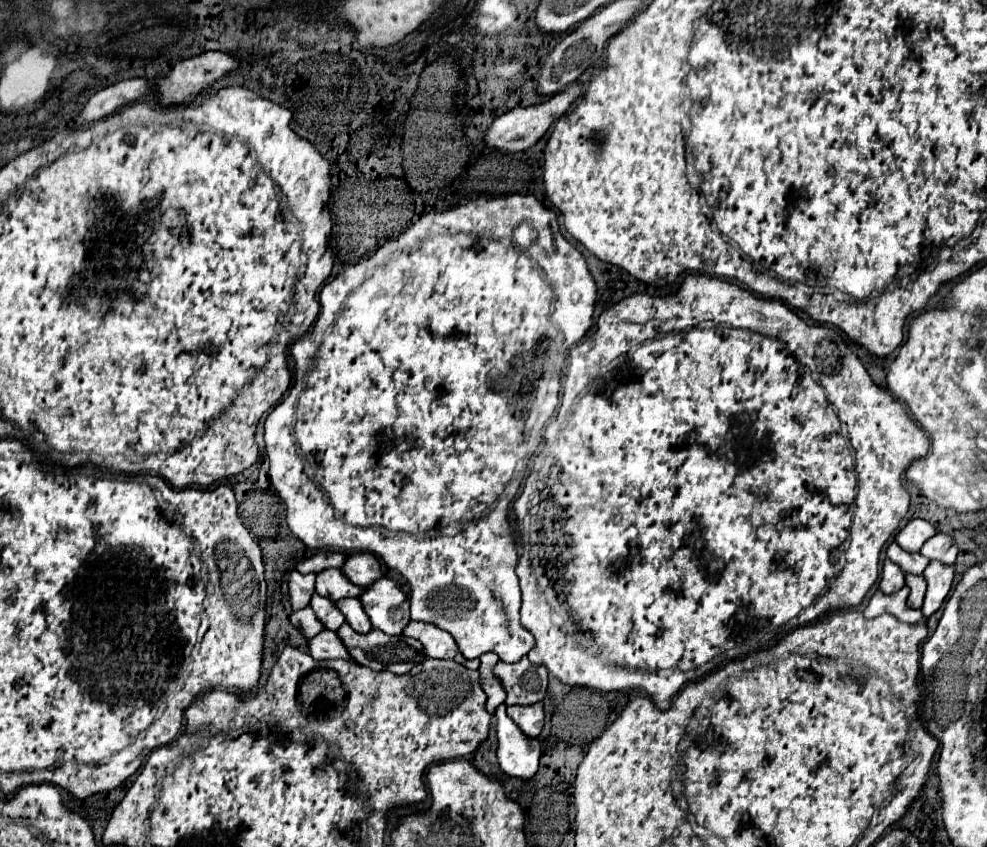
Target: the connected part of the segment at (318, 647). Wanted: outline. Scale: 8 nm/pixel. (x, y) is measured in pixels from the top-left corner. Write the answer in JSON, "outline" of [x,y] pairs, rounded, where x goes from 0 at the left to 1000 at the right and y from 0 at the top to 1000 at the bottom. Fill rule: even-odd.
{"outline":[[[333,743],[325,745],[319,754],[313,754],[313,766],[315,766],[317,778],[352,778],[352,780],[358,780],[352,764],[343,754],[343,750],[339,745],[333,745]]]}

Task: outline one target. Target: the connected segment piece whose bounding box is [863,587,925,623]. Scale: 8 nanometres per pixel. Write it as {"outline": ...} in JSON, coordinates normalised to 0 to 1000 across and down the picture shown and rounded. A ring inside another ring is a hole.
{"outline":[[[915,693],[913,698],[903,700],[903,702],[895,702],[893,698],[887,698],[884,705],[880,707],[874,726],[878,731],[887,731],[887,728],[891,728],[895,724],[903,724],[903,726],[907,726],[915,736],[937,733],[937,728],[933,726],[933,721],[921,721],[921,717],[917,714],[919,702],[921,702],[921,693]]]}

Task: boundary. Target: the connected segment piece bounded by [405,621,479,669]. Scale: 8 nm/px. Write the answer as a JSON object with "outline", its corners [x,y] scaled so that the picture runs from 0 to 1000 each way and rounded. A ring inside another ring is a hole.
{"outline":[[[416,733],[410,743],[410,750],[412,752],[420,752],[429,759],[429,766],[433,769],[435,776],[441,776],[441,778],[457,778],[457,780],[463,780],[475,790],[485,790],[485,778],[471,778],[461,759],[461,754],[441,740],[439,736],[425,736],[425,733]]]}

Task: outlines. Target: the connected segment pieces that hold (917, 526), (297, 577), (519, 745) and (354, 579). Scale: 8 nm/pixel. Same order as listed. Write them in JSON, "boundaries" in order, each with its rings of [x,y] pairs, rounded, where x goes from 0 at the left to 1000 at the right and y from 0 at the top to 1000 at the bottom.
{"boundaries":[[[[923,613],[907,634],[907,639],[917,648],[917,651],[931,651],[933,643],[947,632],[947,622],[939,617],[937,613]]],[[[297,674],[293,681],[293,707],[295,707],[295,717],[299,721],[313,717],[315,705],[319,700],[319,677],[307,679],[303,674]]],[[[512,832],[502,837],[504,847],[504,898],[508,908],[516,917],[538,920],[544,913],[548,877],[546,872],[538,872],[530,868],[530,863],[520,854],[520,849],[512,842]]],[[[354,653],[352,665],[348,667],[348,677],[352,679],[352,684],[356,684],[356,688],[366,693],[374,693],[388,681],[386,665],[376,653]]]]}

